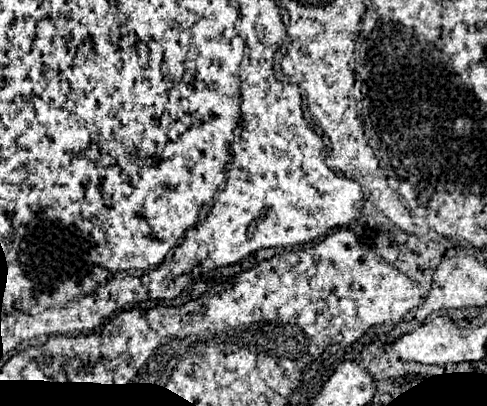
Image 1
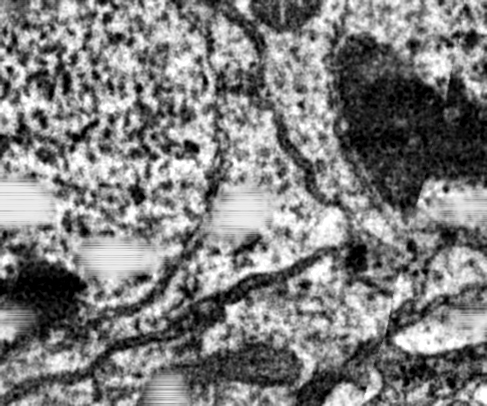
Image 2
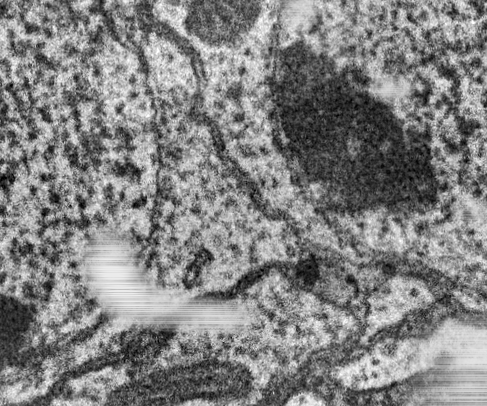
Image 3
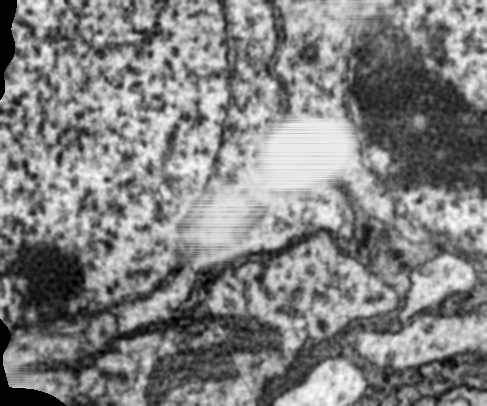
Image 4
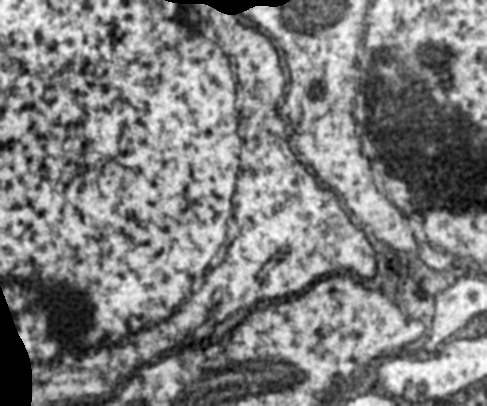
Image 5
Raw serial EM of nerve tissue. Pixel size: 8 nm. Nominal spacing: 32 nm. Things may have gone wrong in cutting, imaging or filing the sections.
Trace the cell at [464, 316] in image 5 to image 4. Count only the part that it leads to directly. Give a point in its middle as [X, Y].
[431, 285]

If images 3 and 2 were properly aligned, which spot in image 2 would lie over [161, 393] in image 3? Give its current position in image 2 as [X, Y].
[205, 373]

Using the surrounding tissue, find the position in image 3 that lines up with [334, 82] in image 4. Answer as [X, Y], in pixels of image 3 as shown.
[263, 118]

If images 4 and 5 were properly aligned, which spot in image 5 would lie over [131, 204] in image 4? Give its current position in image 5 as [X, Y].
[139, 232]

